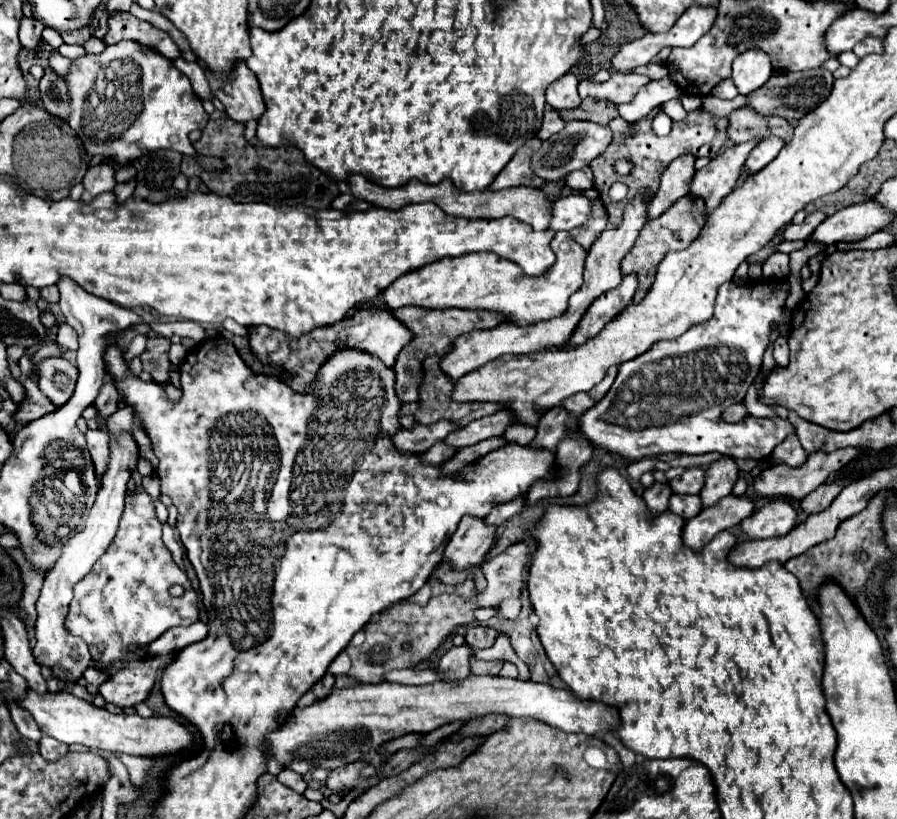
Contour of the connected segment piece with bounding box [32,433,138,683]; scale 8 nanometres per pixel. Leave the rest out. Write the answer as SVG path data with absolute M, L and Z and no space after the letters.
M118 433L110 435L110 461L100 477L100 491L94 507L90 509L86 527L72 535L66 545L62 547L60 559L54 563L54 567L46 573L44 587L40 591L40 599L36 603L38 619L36 619L36 647L34 647L34 657L40 665L50 665L52 673L62 679L64 683L68 681L78 681L86 667L92 663L88 645L80 639L68 633L64 627L64 619L68 615L68 605L72 601L72 587L90 573L92 565L98 561L98 557L108 549L112 539L116 537L118 531L118 521L124 511L124 499L126 499L126 483L132 477L132 471L138 465L138 445L132 439L130 433Z

